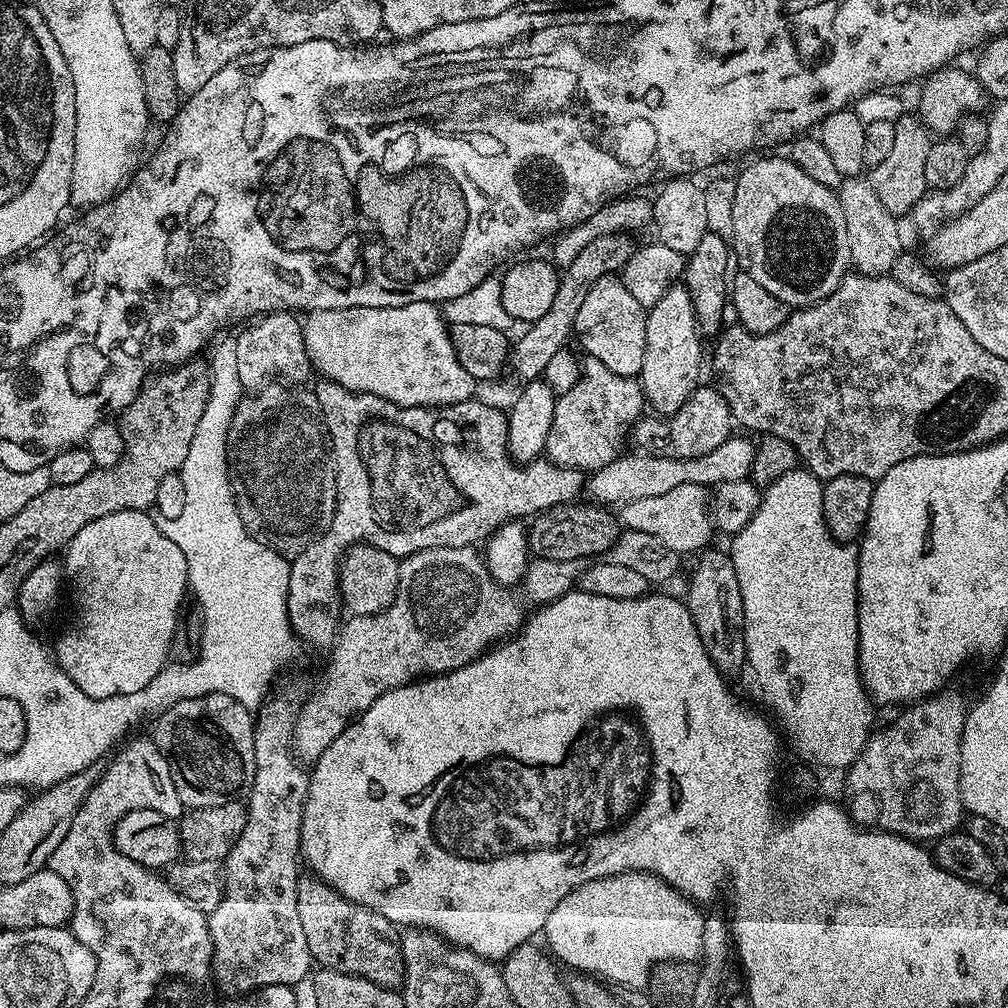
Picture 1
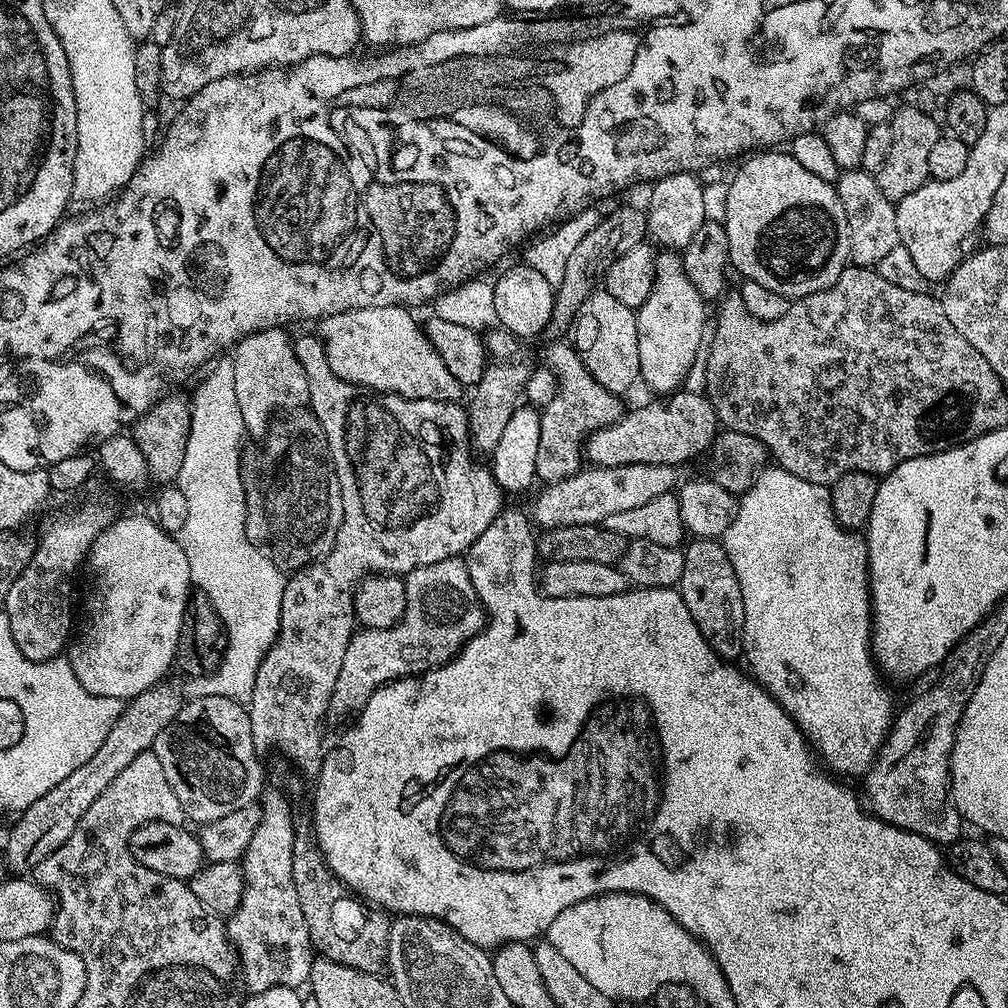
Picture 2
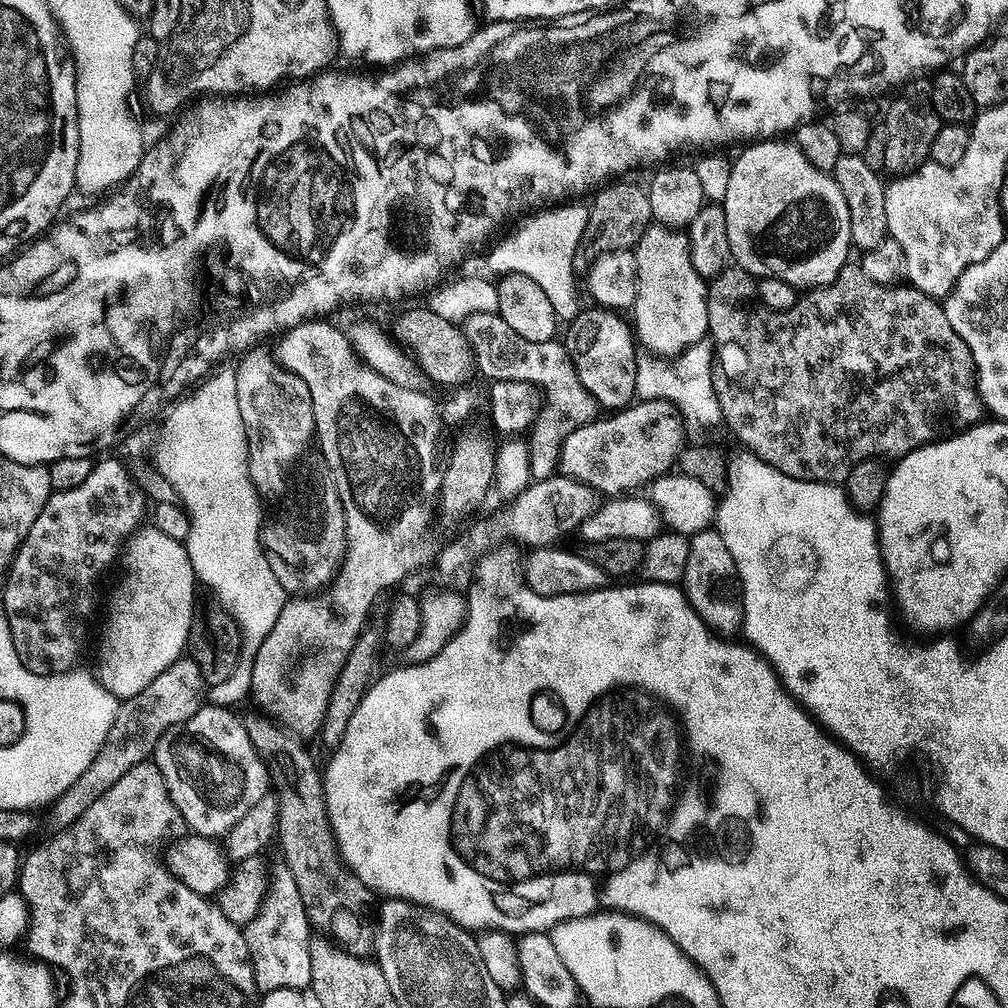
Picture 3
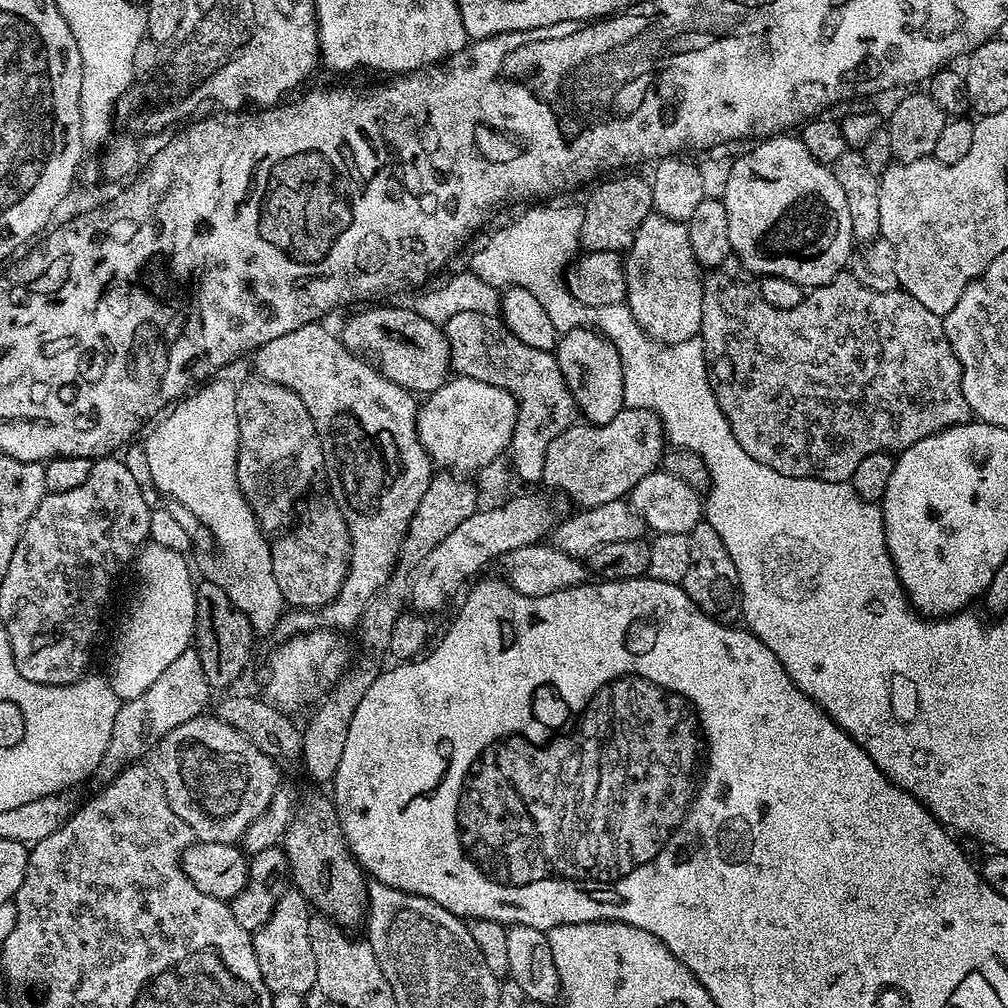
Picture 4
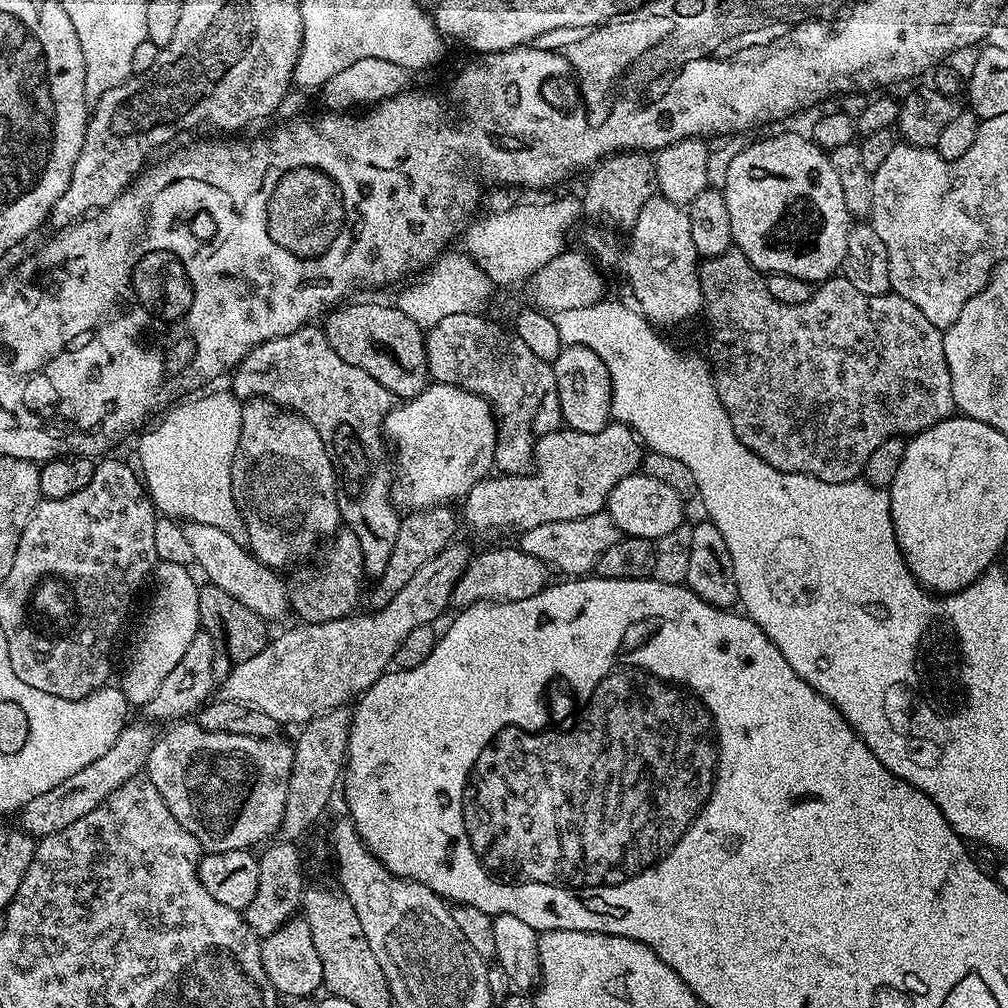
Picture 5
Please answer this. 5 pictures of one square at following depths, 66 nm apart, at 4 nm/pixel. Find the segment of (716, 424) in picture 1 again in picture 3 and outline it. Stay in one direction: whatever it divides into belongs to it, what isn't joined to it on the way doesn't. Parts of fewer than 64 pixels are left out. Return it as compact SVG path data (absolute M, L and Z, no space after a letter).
M640 398L627 408L605 416L608 416L605 420L597 418L575 428L564 439L558 461L559 471L563 475L581 480L599 493L616 496L673 471L686 441L684 424L680 421L681 409L674 406L672 401Z

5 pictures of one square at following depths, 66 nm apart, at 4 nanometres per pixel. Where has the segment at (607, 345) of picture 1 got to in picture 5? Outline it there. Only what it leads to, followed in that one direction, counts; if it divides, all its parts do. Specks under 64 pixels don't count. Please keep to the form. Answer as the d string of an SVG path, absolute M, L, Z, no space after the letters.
M581 344L561 347L558 358L551 361L558 386L560 415L563 423L576 432L594 434L610 422L612 416L612 379L606 362L594 350Z

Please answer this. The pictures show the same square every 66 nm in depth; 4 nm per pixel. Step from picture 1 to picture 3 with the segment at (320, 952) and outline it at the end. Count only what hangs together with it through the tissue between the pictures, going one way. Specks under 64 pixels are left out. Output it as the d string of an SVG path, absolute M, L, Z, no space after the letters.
M263 714L255 715L243 717L246 734L250 734L250 742L266 766L274 796L276 792L276 804L280 807L276 812L276 828L280 831L280 852L284 855L281 857L290 874L294 874L308 923L350 954L371 957L376 930L364 911L371 906L374 894L340 859L328 821L321 769L318 764L316 768L311 754L304 749L307 747L288 729Z

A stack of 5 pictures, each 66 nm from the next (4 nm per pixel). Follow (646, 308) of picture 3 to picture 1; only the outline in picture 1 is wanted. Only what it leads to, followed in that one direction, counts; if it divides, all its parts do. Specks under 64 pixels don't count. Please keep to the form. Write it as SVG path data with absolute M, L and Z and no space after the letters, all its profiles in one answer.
M673 286L658 298L654 307L647 309L648 321L646 322L646 354L642 358L642 370L638 377L640 386L644 390L644 399L647 407L653 413L662 416L673 416L674 413L692 397L692 391L701 383L700 359L704 352L700 349L702 333L696 327L696 311L687 288Z

